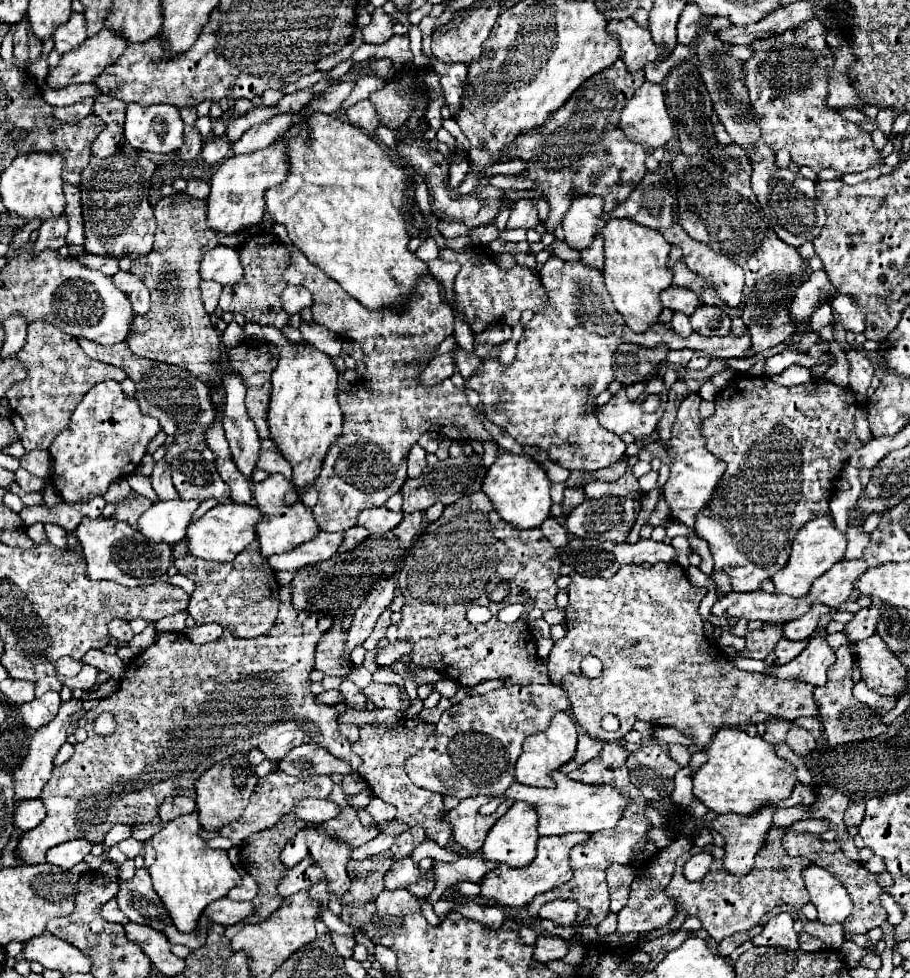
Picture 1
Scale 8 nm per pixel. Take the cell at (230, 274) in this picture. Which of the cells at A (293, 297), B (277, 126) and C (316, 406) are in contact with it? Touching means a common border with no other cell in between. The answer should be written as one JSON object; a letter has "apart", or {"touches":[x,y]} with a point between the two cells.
{"A":"apart","B":"apart","C":"apart"}

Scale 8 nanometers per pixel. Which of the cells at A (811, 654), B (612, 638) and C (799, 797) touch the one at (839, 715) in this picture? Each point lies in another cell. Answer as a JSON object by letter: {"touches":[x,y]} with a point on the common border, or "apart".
{"A":{"touches":[828,669]},"B":{"touches":[816,702]},"C":"apart"}

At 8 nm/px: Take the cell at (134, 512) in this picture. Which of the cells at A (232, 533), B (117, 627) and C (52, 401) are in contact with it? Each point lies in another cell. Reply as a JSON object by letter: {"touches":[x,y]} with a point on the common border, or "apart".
{"A":"apart","B":"apart","C":"apart"}

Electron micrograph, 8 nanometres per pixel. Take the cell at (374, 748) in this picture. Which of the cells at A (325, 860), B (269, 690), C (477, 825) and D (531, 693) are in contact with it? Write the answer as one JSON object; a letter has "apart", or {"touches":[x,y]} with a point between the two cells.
{"A":"apart","B":{"touches":[357,755]},"C":{"touches":[451,826]},"D":{"touches":[429,790]}}

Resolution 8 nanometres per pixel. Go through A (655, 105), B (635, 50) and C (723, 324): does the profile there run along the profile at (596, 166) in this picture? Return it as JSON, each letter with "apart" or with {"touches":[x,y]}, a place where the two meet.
{"A":{"touches":[620,115]},"B":{"touches":[628,68]},"C":"apart"}

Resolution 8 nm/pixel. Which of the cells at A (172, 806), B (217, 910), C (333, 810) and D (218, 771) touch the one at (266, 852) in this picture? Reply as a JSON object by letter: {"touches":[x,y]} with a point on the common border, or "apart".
{"A":"apart","B":{"touches":[244,919]},"C":{"touches":[301,818]},"D":"apart"}

